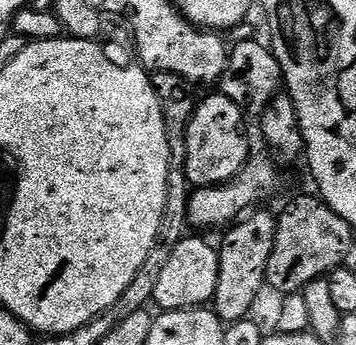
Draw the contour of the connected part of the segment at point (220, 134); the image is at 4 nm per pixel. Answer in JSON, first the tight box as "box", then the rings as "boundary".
{"box":[185,93,251,188],"boundary":[[[214,93],[209,95],[205,100],[198,102],[193,108],[193,116],[187,125],[187,153],[185,154],[185,176],[189,182],[190,188],[198,187],[217,187],[220,183],[230,183],[236,175],[242,171],[245,164],[251,158],[249,152],[249,139],[245,136],[245,119],[241,107],[235,105],[227,96]]]}

